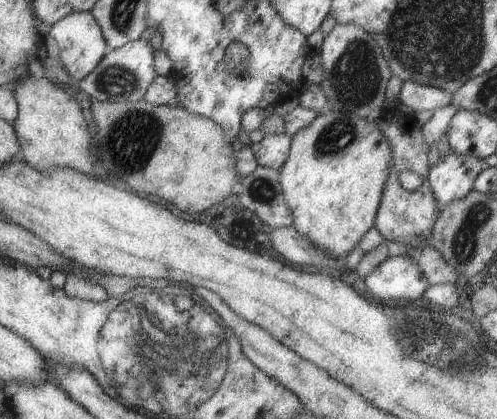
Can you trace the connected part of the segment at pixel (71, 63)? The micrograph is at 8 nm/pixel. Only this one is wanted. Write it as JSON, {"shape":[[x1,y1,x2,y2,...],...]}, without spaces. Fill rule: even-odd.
{"shape":[[71,12,71,14,67,14,65,18,57,20,51,26,49,36,57,42,59,62,65,66,65,72,71,76,73,84,83,80,97,66,97,62,101,62,101,58,109,50,105,38,103,38,103,32,101,32,97,20,91,16,91,12]]}

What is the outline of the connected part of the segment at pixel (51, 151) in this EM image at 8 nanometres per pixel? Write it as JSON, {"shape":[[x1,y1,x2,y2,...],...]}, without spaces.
{"shape":[[29,72,11,86,17,100,17,118,13,122,13,128,17,134,17,142,21,144,19,158,41,172,53,166,63,166,75,168,81,174,93,174,93,156,87,150,87,124,77,102,67,92,57,88,57,84,51,84,47,78,33,78]]}

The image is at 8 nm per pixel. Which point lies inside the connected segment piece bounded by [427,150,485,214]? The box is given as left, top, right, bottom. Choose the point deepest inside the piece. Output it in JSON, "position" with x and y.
{"position":[451,179]}

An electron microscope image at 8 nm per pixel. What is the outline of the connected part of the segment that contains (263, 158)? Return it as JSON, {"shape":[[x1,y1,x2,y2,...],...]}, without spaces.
{"shape":[[265,136,261,142,257,144,249,144,249,148,255,154,257,166,263,168,273,168,279,170,291,150,291,136]]}

